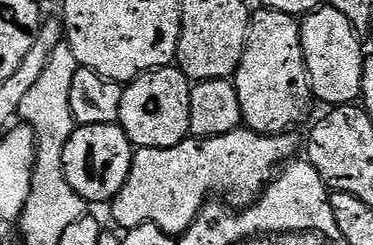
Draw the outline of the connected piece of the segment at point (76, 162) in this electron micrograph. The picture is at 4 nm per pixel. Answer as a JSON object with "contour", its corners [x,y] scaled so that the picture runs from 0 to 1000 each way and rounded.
{"contour":[[[316,506],[214,510],[174,596],[169,690],[177,735],[217,812],[247,837],[284,837],[332,767],[351,706],[359,624],[359,592]]]}

